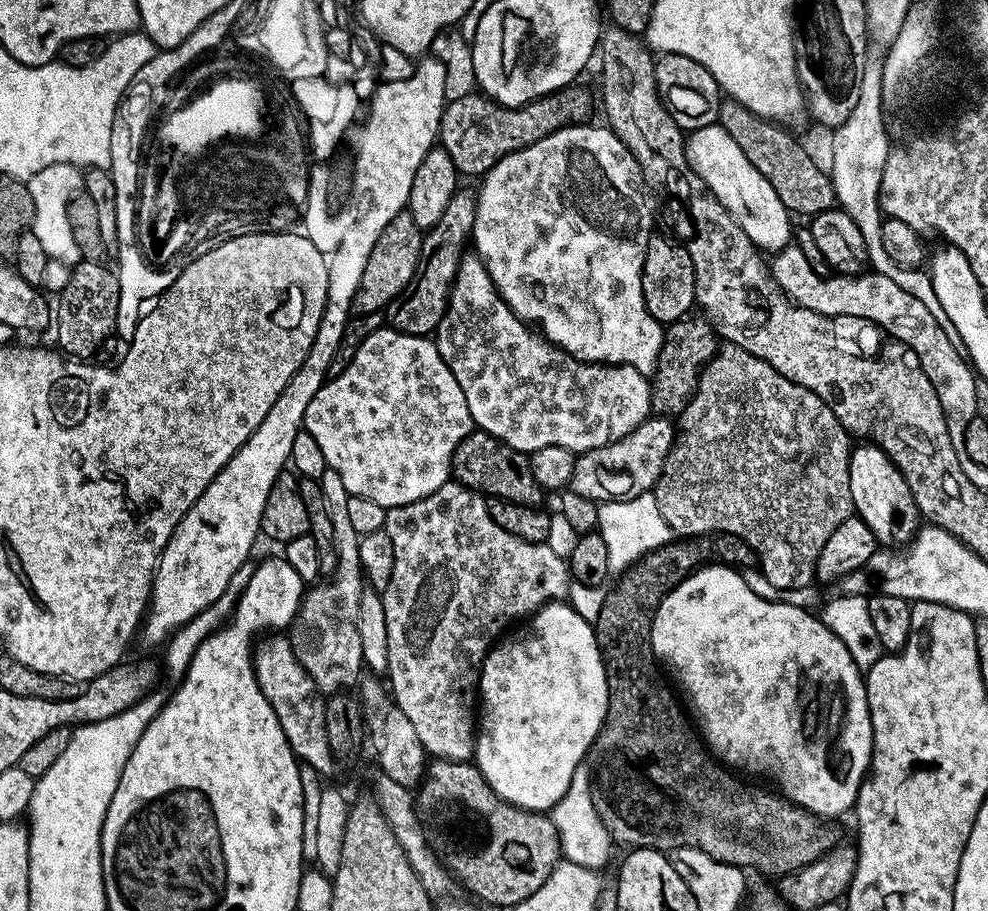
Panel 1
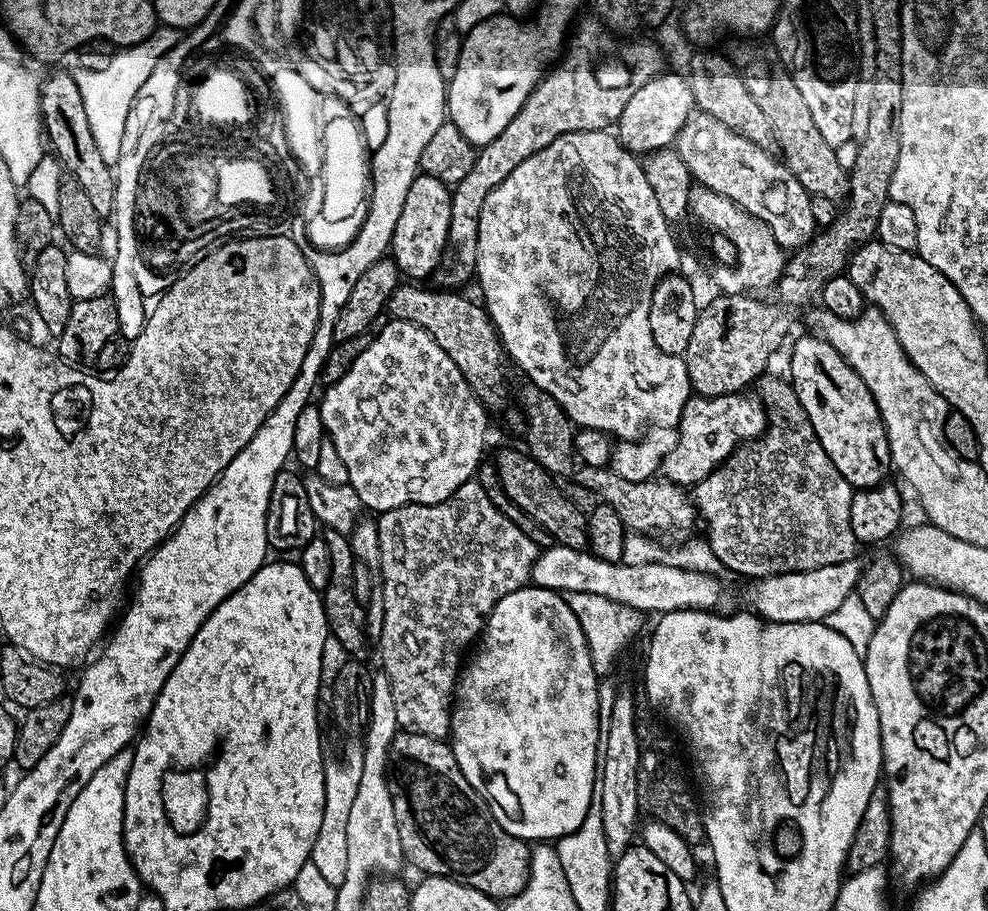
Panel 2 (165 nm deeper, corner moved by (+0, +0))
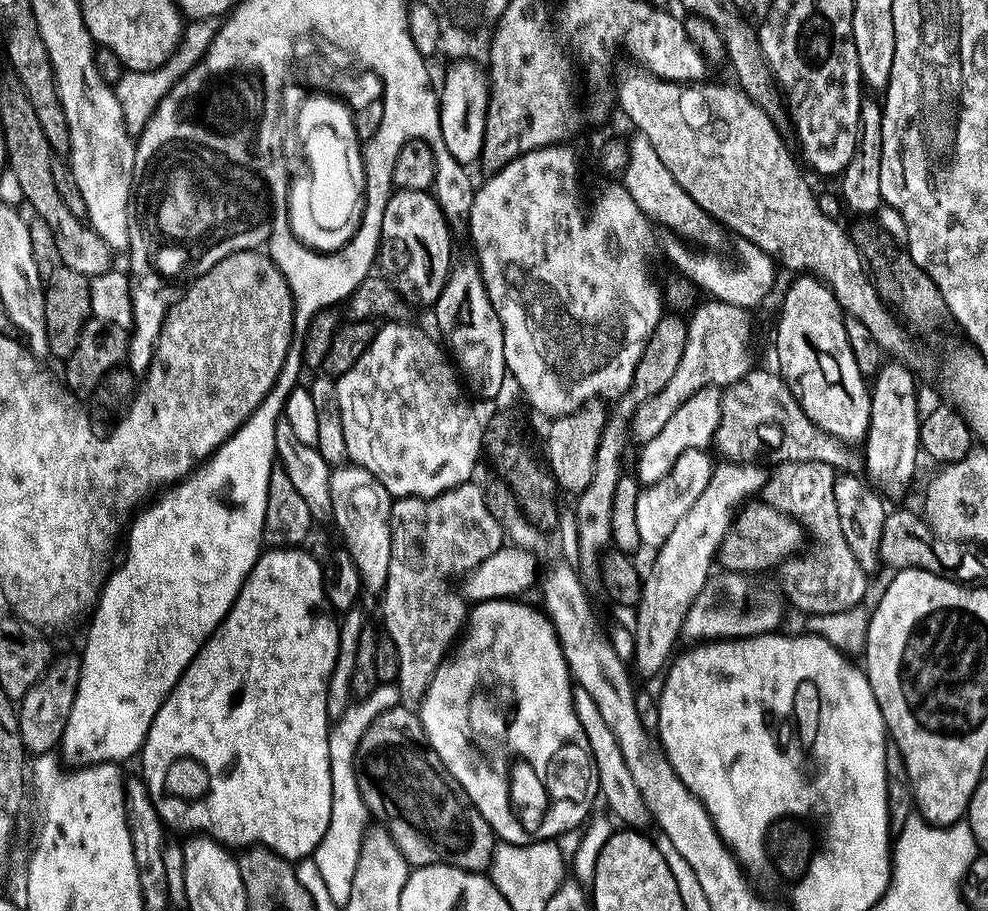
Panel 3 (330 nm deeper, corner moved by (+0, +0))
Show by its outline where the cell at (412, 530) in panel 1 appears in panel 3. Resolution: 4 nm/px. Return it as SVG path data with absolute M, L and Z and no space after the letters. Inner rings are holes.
M469 482L437 496L405 496L393 499L390 534L389 576L382 593L383 631L398 650L398 678L395 685L400 690L401 701L419 702L426 694L438 666L449 655L454 641L461 635L466 624L465 597L448 585L448 579L451 576L463 577L482 562L486 562L490 554L505 547L506 533L490 507L486 492L476 482Z

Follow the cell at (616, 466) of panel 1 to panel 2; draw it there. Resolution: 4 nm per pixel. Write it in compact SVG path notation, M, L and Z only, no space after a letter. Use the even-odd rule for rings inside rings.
M735 394L722 397L689 396L678 425L680 441L659 466L663 479L671 484L694 486L708 477L734 449L764 435L768 414L759 395Z

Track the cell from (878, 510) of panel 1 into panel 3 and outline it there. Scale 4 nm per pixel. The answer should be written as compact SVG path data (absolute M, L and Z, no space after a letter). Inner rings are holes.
M807 274L797 275L793 280L796 281L784 292L784 301L780 304L780 321L776 324L776 360L780 363L779 375L784 377L788 389L792 391L810 422L849 446L859 445L868 434L872 393L869 381L858 370L858 362L854 362L850 342L846 342L846 313L832 291L821 280Z

